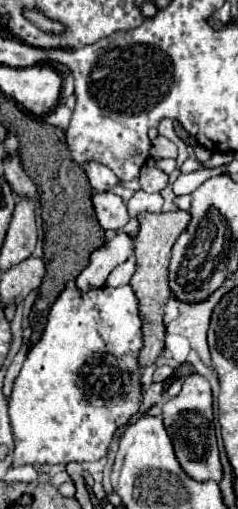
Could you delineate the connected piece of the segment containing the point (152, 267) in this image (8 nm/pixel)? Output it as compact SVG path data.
M174 210L174 212L160 212L160 214L148 214L142 212L138 214L140 222L140 232L134 240L134 254L136 254L136 272L130 280L142 308L142 320L144 320L144 348L140 356L142 366L150 366L156 362L160 352L164 350L164 306L172 294L168 286L168 262L172 254L172 246L176 238L188 228L190 224L190 214L184 210Z

